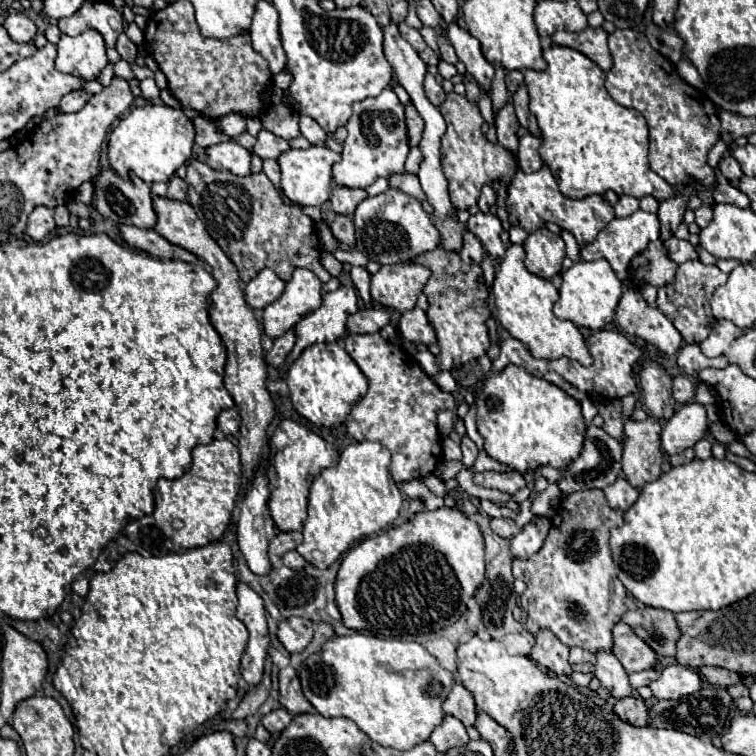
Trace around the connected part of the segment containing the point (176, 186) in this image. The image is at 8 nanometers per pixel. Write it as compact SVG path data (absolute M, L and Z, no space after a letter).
M173 176L173 178L169 180L167 198L169 198L169 200L179 200L179 202L185 202L185 200L187 200L187 184L185 184L179 176Z

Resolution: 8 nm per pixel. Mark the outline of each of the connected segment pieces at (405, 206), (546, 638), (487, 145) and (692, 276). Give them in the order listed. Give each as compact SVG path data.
M389 188L387 192L365 198L353 216L355 220L355 232L357 232L357 244L355 248L367 256L367 260L373 260L377 264L397 264L407 262L419 256L421 252L429 252L439 246L441 234L433 226L429 214L421 208L419 200Z
M541 630L535 638L535 646L531 650L531 658L547 668L551 674L555 676L571 676L571 666L567 662L569 656L569 648L565 644L561 644L561 640L551 634L549 630Z
M447 94L447 100L439 106L445 122L447 132L443 136L441 152L443 152L443 172L449 182L449 194L451 202L457 210L467 210L477 204L477 196L481 192L483 184L491 184L493 180L505 180L507 184L515 176L515 160L513 156L501 148L499 144L491 144L483 134L483 116L477 108L477 104L469 102L461 94Z
M689 260L685 264L679 264L677 274L675 274L675 282L671 286L665 286L659 290L657 296L657 304L659 310L673 322L673 326L681 332L683 340L695 342L699 344L701 340L705 340L715 324L715 318L711 314L711 306L709 306L709 298L715 292L717 286L725 284L728 274L722 272L717 266L705 266L699 260Z

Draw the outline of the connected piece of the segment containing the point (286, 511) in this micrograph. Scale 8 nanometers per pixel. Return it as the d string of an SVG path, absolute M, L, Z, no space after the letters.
M283 420L271 440L269 440L271 450L275 450L273 456L273 466L277 472L277 486L271 490L269 498L269 512L275 522L275 526L283 532L289 530L301 530L303 522L307 518L307 498L309 498L309 488L315 480L315 476L321 474L321 470L333 466L339 460L339 452L327 444L321 436L311 432L307 426L295 422L295 420Z

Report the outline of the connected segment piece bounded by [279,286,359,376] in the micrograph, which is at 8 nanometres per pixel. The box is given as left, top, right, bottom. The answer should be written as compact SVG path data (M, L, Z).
M341 286L335 292L327 292L323 296L321 306L315 312L303 316L299 320L299 324L293 328L297 340L295 340L295 346L289 352L285 364L279 370L281 376L287 374L289 364L293 360L297 360L297 356L307 346L317 344L317 342L335 342L335 340L339 340L347 332L347 318L353 316L359 310L357 302L359 300L357 300L355 288Z

